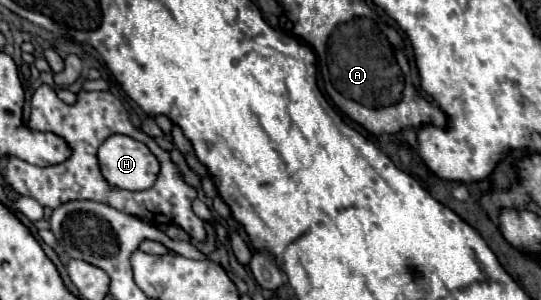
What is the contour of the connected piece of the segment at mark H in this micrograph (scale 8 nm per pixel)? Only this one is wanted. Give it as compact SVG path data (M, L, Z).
M115 134L107 138L99 148L99 166L103 178L109 182L109 186L117 190L149 190L159 174L159 160L153 156L153 152L139 140Z

